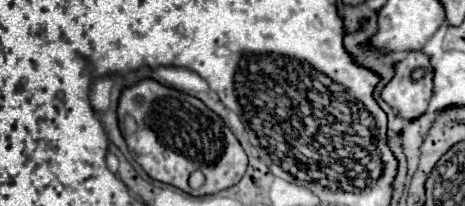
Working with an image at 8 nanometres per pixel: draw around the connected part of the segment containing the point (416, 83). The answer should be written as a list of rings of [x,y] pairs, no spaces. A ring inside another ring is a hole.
[[[410,52],[394,64],[394,78],[382,88],[382,100],[388,102],[400,118],[420,118],[432,98],[432,68],[424,52]]]

